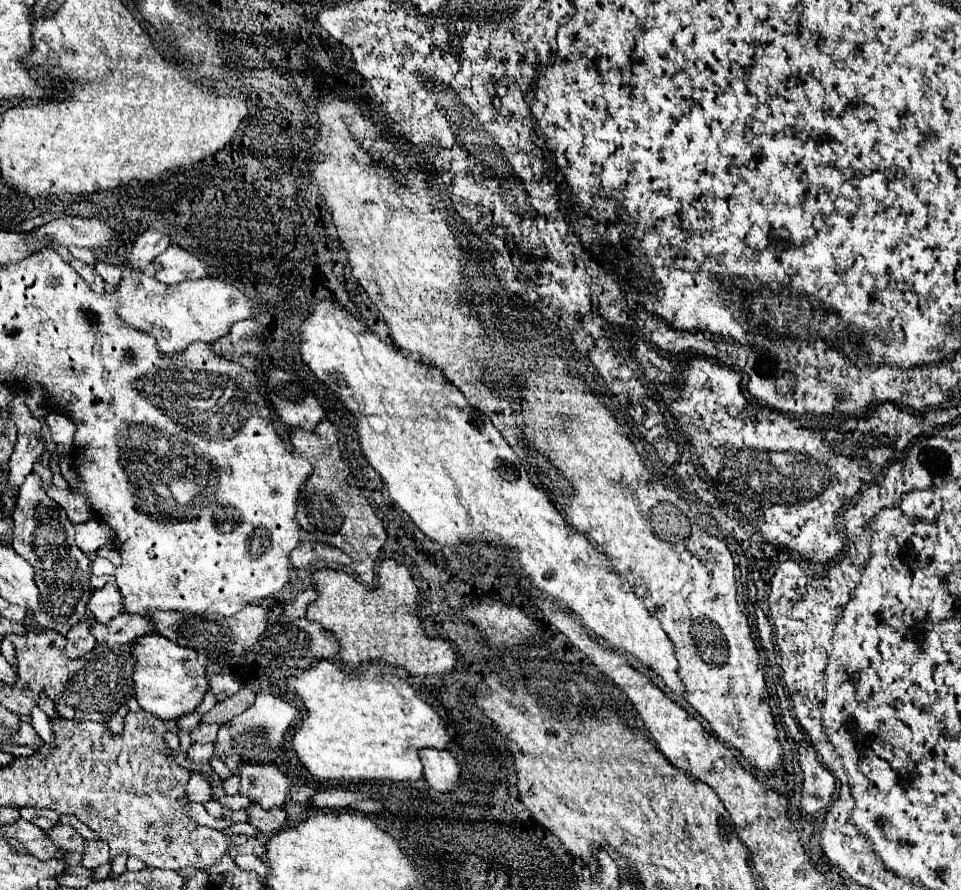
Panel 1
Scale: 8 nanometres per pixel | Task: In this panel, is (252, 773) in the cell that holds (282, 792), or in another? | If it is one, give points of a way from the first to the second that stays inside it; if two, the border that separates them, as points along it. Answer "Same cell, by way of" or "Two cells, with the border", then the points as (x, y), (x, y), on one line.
Same cell, by way of (271, 777)

